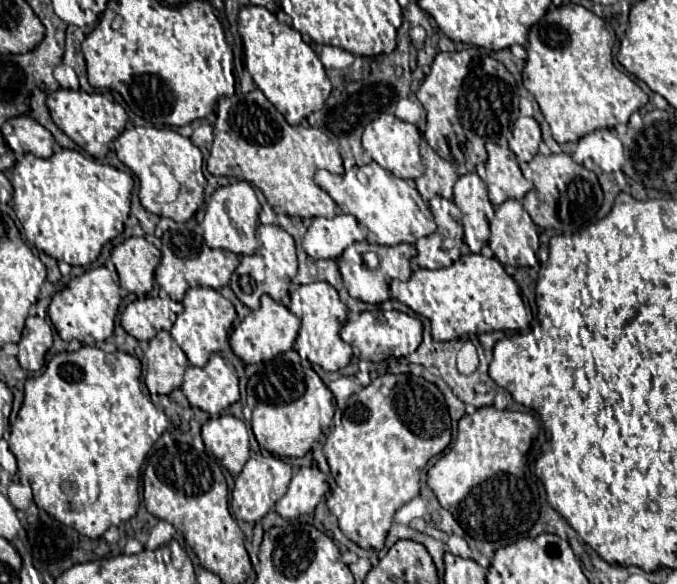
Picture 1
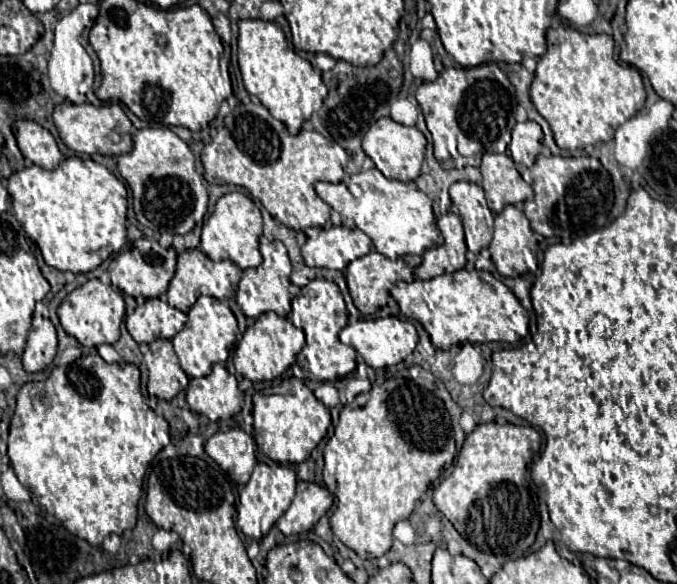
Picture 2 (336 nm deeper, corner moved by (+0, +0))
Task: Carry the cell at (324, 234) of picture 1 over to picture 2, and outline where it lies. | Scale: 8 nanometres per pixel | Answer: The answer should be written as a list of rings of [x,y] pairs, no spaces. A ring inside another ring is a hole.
[[[341,227],[319,229],[317,235],[309,237],[303,245],[303,261],[307,267],[325,267],[343,271],[353,259],[363,257],[371,251],[371,239],[359,231]]]

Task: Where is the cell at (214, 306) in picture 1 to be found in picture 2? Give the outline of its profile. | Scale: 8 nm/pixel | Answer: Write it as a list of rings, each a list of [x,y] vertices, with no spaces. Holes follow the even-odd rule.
[[[199,297],[187,315],[189,321],[185,329],[179,331],[171,341],[175,345],[175,353],[179,357],[181,369],[189,377],[205,377],[211,373],[211,367],[215,363],[227,361],[237,337],[237,319],[231,313],[227,301],[219,301],[215,297]]]

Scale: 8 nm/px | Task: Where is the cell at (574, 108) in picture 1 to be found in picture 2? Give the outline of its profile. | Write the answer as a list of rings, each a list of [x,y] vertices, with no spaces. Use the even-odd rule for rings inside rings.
[[[559,25],[547,31],[547,53],[537,63],[531,101],[551,125],[559,149],[575,151],[611,141],[615,129],[645,105],[645,89],[638,69],[613,59],[611,35],[585,35]]]

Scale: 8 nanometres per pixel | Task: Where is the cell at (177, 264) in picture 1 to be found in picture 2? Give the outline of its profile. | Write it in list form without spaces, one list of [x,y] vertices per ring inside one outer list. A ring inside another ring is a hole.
[[[187,249],[177,257],[177,271],[169,283],[169,291],[167,291],[167,301],[169,305],[173,305],[175,309],[181,309],[183,313],[187,313],[193,303],[197,301],[197,297],[201,295],[209,295],[215,299],[231,299],[237,291],[237,283],[241,279],[241,269],[231,261],[211,261],[201,249]]]

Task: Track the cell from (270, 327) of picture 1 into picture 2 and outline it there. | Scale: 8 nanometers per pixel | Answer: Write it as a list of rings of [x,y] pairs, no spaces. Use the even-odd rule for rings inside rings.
[[[269,311],[269,313],[263,313],[261,317],[257,317],[251,327],[247,327],[239,345],[235,347],[233,365],[235,365],[237,373],[241,373],[243,377],[247,377],[251,381],[273,381],[273,379],[281,377],[295,363],[295,357],[303,345],[305,345],[303,331],[297,329],[287,319],[279,317],[277,313]]]

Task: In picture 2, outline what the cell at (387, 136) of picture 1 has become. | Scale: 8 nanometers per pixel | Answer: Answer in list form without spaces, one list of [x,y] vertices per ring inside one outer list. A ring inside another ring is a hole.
[[[381,117],[363,137],[363,151],[373,159],[377,169],[387,179],[399,179],[403,183],[413,181],[421,173],[421,163],[425,157],[425,135],[417,127],[407,127],[401,123],[395,123],[391,117]]]

